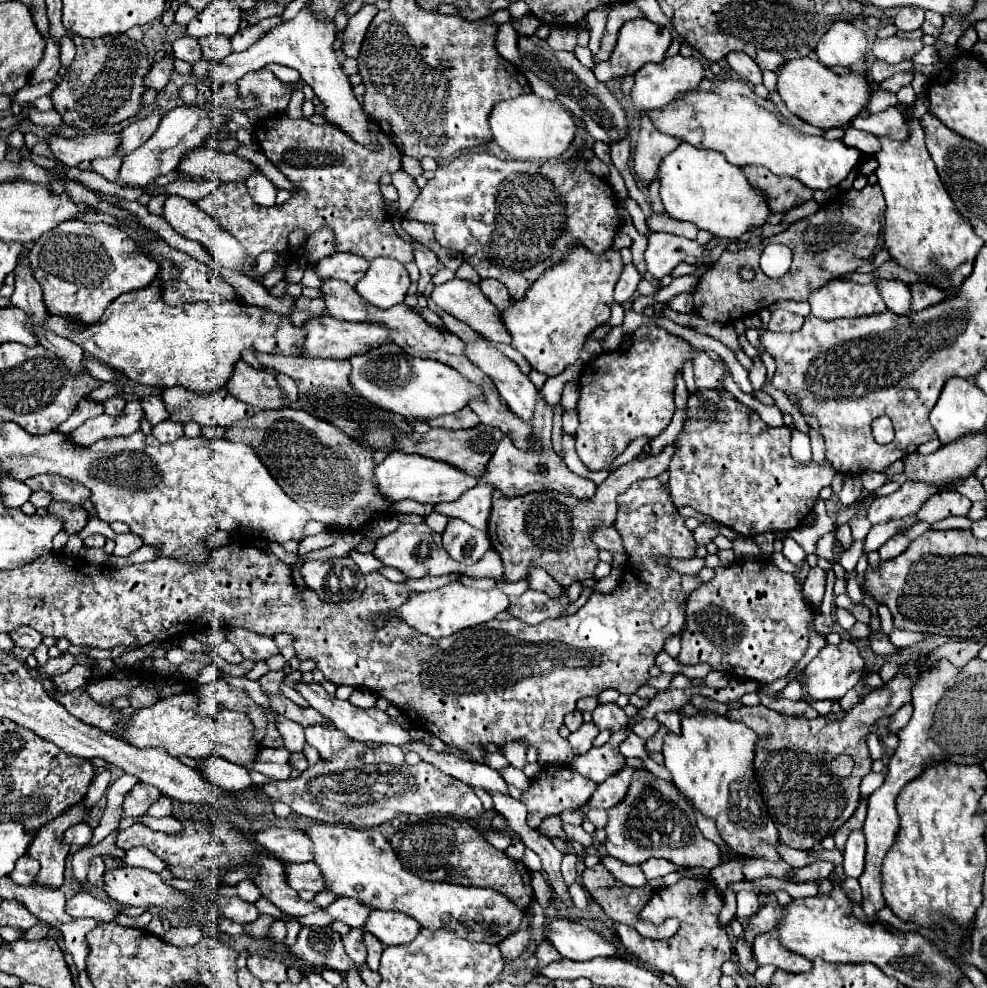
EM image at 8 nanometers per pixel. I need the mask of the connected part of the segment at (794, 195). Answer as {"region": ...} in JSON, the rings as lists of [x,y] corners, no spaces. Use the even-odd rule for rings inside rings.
{"region":[[[743,167],[745,175],[753,185],[757,185],[769,201],[773,213],[785,213],[809,199],[813,199],[813,189],[805,187],[793,177],[777,177],[763,167]]]}

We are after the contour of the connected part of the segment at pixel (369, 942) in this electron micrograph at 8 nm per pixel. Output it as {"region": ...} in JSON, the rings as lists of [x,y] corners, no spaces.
{"region":[[[367,931],[363,933],[363,941],[365,941],[365,947],[367,947],[367,965],[373,971],[377,971],[379,969],[379,959],[381,959],[381,953],[383,953],[383,943]]]}

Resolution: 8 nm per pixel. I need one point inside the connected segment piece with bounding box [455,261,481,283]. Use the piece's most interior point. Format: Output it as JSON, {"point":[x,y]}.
{"point":[465,271]}

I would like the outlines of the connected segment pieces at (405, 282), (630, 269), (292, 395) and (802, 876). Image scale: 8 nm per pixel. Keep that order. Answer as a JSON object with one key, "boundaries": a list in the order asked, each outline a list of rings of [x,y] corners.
{"boundaries":[[[[373,259],[365,277],[357,283],[357,293],[377,307],[393,307],[407,295],[411,281],[407,269],[393,259]]],[[[625,265],[623,267],[623,273],[615,285],[615,301],[617,303],[623,303],[623,301],[629,301],[635,291],[637,291],[637,283],[641,281],[641,273],[635,269],[635,265]]],[[[285,375],[276,376],[276,379],[282,391],[287,393],[287,399],[289,399],[289,401],[297,401],[297,385],[295,385],[295,381]]],[[[813,863],[813,865],[807,865],[807,867],[801,867],[801,869],[793,869],[791,873],[791,881],[817,881],[817,879],[825,879],[829,877],[829,873],[833,871],[833,865],[831,863]]]]}

